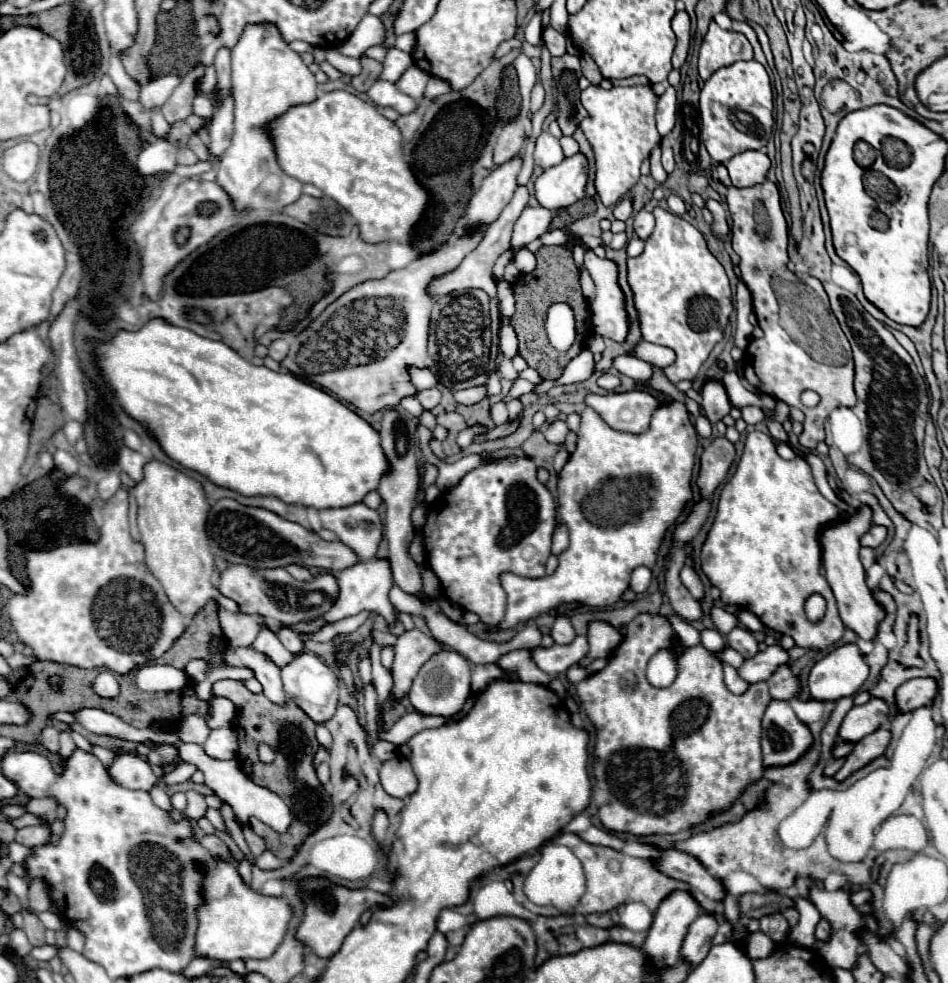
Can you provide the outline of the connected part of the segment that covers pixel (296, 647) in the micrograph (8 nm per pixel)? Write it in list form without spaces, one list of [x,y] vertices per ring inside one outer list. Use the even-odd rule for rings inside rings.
[[[281,629],[277,637],[279,637],[279,641],[285,645],[285,649],[289,649],[293,655],[303,653],[303,641],[301,641],[299,635],[295,635],[291,629]]]

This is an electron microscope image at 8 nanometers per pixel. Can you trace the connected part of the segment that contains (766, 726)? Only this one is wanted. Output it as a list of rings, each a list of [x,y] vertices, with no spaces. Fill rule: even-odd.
[[[771,701],[763,717],[763,767],[799,761],[813,745],[811,729],[785,701]]]

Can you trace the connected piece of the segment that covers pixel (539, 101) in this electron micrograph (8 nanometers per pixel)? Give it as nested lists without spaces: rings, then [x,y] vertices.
[[[537,81],[537,85],[533,87],[533,93],[531,93],[531,113],[537,113],[541,109],[545,101],[545,89],[541,85],[541,81]]]

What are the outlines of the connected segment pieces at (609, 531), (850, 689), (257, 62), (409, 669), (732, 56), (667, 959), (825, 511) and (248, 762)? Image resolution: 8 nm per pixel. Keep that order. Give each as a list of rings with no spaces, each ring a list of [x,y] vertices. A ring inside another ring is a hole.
[[[671,401],[657,407],[649,429],[639,435],[607,427],[595,409],[585,407],[577,435],[577,447],[557,475],[557,511],[559,523],[567,525],[569,529],[569,547],[559,555],[559,567],[549,577],[525,579],[513,573],[503,573],[499,577],[501,587],[507,593],[507,613],[499,629],[517,627],[519,623],[529,621],[543,611],[555,609],[561,603],[583,603],[589,607],[607,607],[617,603],[629,589],[629,577],[635,567],[655,567],[667,529],[679,519],[685,505],[693,501],[691,479],[699,435],[685,403]]]
[[[847,643],[833,649],[811,669],[809,691],[813,699],[833,701],[857,693],[867,677],[867,657],[859,651],[857,643]]]
[[[247,25],[239,43],[231,49],[231,63],[235,129],[229,149],[219,159],[217,183],[223,187],[223,191],[227,191],[227,195],[231,195],[231,203],[237,211],[281,211],[301,197],[303,183],[291,179],[279,167],[269,125],[291,107],[307,105],[317,99],[315,75],[307,69],[301,57],[289,49],[273,25]]]
[[[419,629],[405,631],[393,647],[395,647],[395,661],[391,667],[391,675],[395,681],[393,695],[401,699],[409,691],[411,681],[419,673],[423,663],[427,663],[427,659],[431,659],[431,655],[439,653],[443,647],[435,637],[425,635]]]
[[[711,21],[699,51],[699,77],[707,81],[717,69],[741,59],[753,59],[753,47],[749,39],[743,33],[721,29],[715,21]]]
[[[675,889],[675,891],[671,891],[671,895],[667,895],[667,899],[663,899],[659,909],[655,911],[653,925],[651,925],[647,941],[643,945],[643,951],[647,953],[647,957],[651,959],[653,965],[675,965],[675,963],[679,963],[681,945],[683,945],[683,939],[687,935],[687,929],[699,915],[701,915],[699,901],[685,889]]]
[[[751,431],[745,441],[743,457],[739,459],[735,475],[727,481],[719,497],[717,517],[703,545],[703,571],[713,585],[721,589],[721,601],[727,605],[745,605],[751,613],[755,613],[769,629],[791,635],[799,647],[815,647],[825,649],[841,639],[845,625],[839,619],[839,611],[835,607],[835,595],[831,595],[831,587],[827,587],[827,579],[819,573],[821,567],[821,543],[819,535],[825,525],[833,523],[841,511],[837,505],[827,501],[813,479],[811,467],[803,457],[795,457],[793,461],[785,461],[779,457],[775,449],[775,441],[771,435],[761,431]],[[811,593],[821,593],[827,599],[827,613],[819,623],[809,623],[803,611],[805,599]]]
[[[217,681],[211,689],[211,699],[207,701],[209,705],[209,717],[213,715],[213,699],[215,697],[225,697],[229,699],[235,707],[235,721],[233,721],[233,729],[237,733],[239,739],[239,765],[241,769],[261,787],[267,787],[269,791],[275,791],[291,809],[293,813],[293,821],[287,833],[279,835],[275,831],[271,831],[269,827],[251,827],[261,839],[265,839],[267,849],[277,855],[283,861],[289,861],[297,855],[299,847],[303,845],[303,841],[315,833],[323,823],[327,823],[327,819],[331,817],[331,799],[325,793],[325,789],[319,785],[317,777],[315,777],[315,769],[311,765],[313,755],[319,749],[319,743],[315,739],[315,723],[311,723],[311,741],[307,735],[309,729],[309,717],[295,705],[295,703],[287,703],[283,707],[271,703],[265,695],[253,695],[245,689],[245,685],[241,681]],[[265,741],[269,743],[277,757],[271,765],[263,765],[257,759],[257,743]]]

